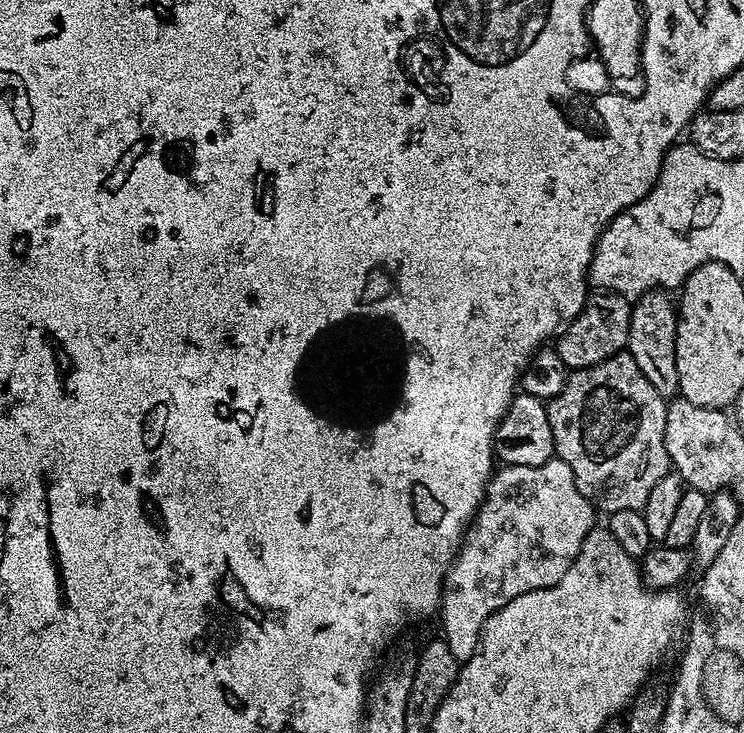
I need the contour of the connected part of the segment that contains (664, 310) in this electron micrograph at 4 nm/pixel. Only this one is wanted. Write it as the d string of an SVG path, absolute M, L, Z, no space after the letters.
M653 290L645 292L631 305L631 320L629 328L629 340L626 350L646 375L650 384L658 390L660 396L673 397L678 391L677 370L677 322L678 310L675 303L667 297L665 291Z

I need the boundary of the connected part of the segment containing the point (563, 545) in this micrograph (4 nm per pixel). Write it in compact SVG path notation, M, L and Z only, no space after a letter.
M559 458L542 466L506 464L493 471L476 518L464 533L460 553L444 577L444 593L440 595L442 639L456 660L463 662L474 654L490 614L514 598L554 586L570 570L594 526L592 515L592 503L578 490L570 466Z

